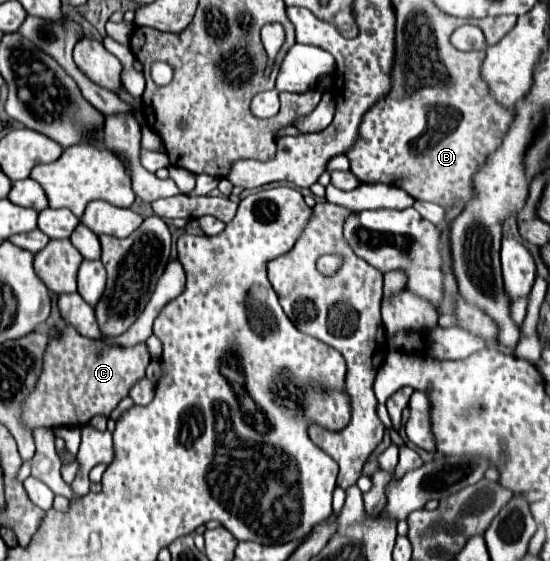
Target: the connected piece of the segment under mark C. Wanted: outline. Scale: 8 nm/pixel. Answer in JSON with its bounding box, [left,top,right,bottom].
[22,322,150,430]

